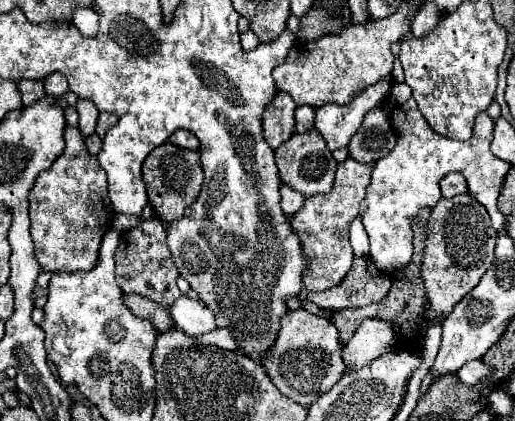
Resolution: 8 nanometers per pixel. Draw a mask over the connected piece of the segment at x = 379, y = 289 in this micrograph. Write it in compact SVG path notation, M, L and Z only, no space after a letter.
M355 256L351 270L341 284L323 292L307 292L307 298L319 308L337 312L343 308L363 308L367 304L379 302L387 296L389 288L391 278L387 272L377 270L371 258Z

